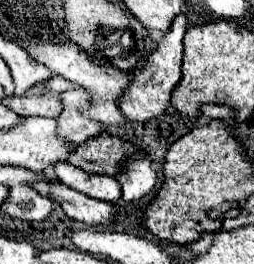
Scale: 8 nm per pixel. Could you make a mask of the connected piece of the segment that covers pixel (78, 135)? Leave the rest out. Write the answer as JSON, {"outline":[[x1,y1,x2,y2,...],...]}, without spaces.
{"outline":[[83,88,63,92,61,100,63,100,63,112,57,118,57,124,59,124,57,132,61,138,65,138,67,142,83,144,83,140,95,138,105,130,101,122,91,120,89,116,79,112,79,108,91,106,91,96,87,96,87,92,83,92]]}

